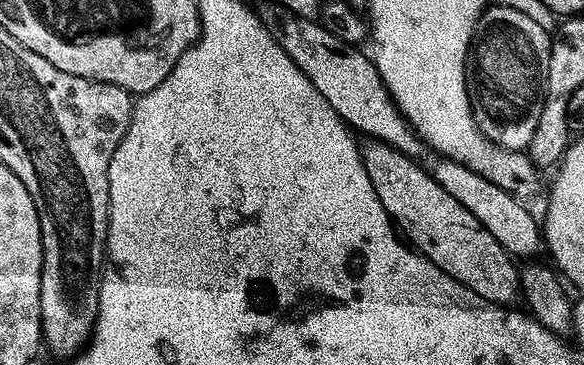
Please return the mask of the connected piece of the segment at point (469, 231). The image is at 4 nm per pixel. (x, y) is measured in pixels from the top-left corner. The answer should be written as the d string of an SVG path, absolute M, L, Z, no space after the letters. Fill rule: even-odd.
M367 139L361 145L361 154L382 208L419 253L487 302L508 306L515 297L517 299L519 269L514 266L513 257L464 204L459 204L432 178L421 163L376 139Z

